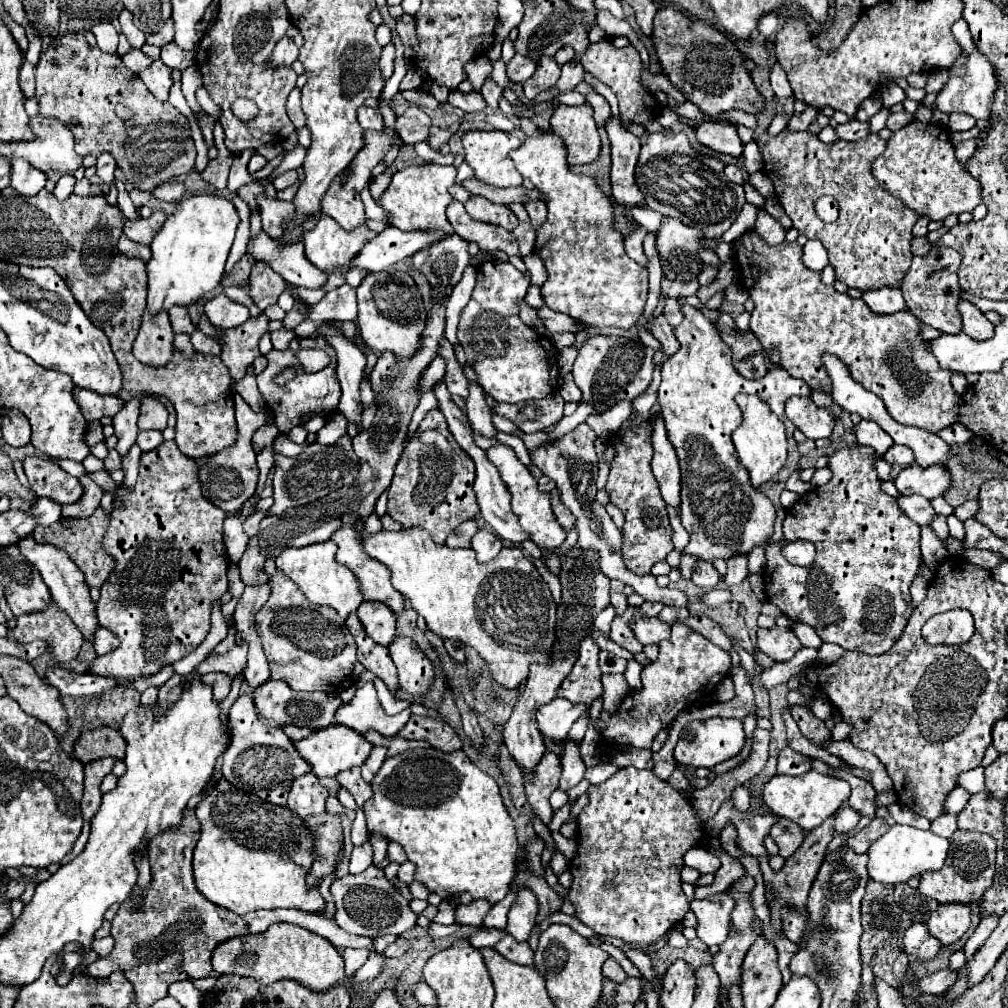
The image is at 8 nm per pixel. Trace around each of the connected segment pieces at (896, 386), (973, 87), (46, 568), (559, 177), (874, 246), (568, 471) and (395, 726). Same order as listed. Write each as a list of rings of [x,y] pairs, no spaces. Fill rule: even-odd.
[[[749,231],[733,245],[743,285],[755,303],[751,313],[751,331],[765,349],[779,347],[781,365],[789,371],[789,375],[803,379],[811,389],[827,391],[827,373],[823,371],[823,363],[819,363],[819,355],[823,355],[823,351],[835,353],[849,367],[855,381],[885,401],[885,407],[895,421],[931,433],[939,433],[957,421],[959,395],[951,387],[951,375],[947,375],[947,371],[939,371],[939,367],[935,367],[935,359],[923,351],[925,341],[919,337],[921,323],[915,319],[915,315],[911,315],[911,311],[901,311],[899,315],[875,315],[861,299],[851,299],[849,295],[837,293],[833,287],[823,285],[821,273],[807,271],[807,267],[803,267],[801,247],[797,243],[769,247],[757,237],[755,231]]]
[[[959,19],[951,27],[951,31],[963,51],[961,57],[957,57],[957,61],[949,67],[949,79],[945,87],[937,93],[933,109],[941,113],[961,111],[975,117],[977,121],[987,121],[987,103],[991,103],[991,91],[995,91],[995,71],[991,71],[991,63],[987,63],[987,57],[979,53],[979,49],[975,47],[965,19]]]
[[[23,535],[23,537],[19,537],[17,547],[19,547],[21,555],[37,567],[37,571],[41,573],[45,585],[47,585],[49,591],[51,591],[53,601],[55,601],[55,603],[59,605],[59,609],[63,609],[63,611],[69,615],[69,619],[77,625],[77,629],[83,633],[83,641],[93,643],[93,635],[95,635],[95,631],[97,631],[97,627],[99,627],[99,621],[97,621],[97,613],[95,613],[95,603],[93,603],[91,597],[89,597],[89,587],[87,587],[87,583],[85,583],[85,575],[77,569],[77,565],[69,559],[69,555],[67,555],[63,549],[59,549],[59,547],[55,547],[55,545],[49,545],[49,543],[35,543],[33,535]]]
[[[541,129],[535,137],[527,137],[517,149],[509,153],[513,159],[517,171],[529,179],[535,189],[547,195],[547,209],[549,217],[543,227],[537,231],[537,243],[535,253],[543,259],[549,279],[541,287],[543,299],[549,309],[567,313],[573,319],[579,319],[579,323],[587,323],[589,327],[621,327],[629,329],[637,323],[637,319],[643,313],[645,301],[647,301],[647,269],[639,267],[633,259],[629,259],[623,251],[623,235],[611,227],[613,223],[613,203],[607,199],[601,189],[597,187],[595,179],[587,175],[577,175],[569,169],[565,157],[567,149],[563,145],[563,139],[555,135],[551,129]]]
[[[781,131],[777,137],[769,137],[769,133],[763,133],[759,137],[759,147],[763,155],[763,173],[773,181],[777,201],[791,217],[793,227],[801,235],[805,235],[807,239],[819,239],[823,243],[823,247],[829,253],[829,265],[835,269],[835,279],[863,293],[881,287],[899,289],[913,259],[911,229],[917,223],[917,215],[911,213],[911,209],[903,207],[903,203],[895,199],[891,193],[883,191],[883,187],[871,173],[873,161],[885,151],[885,139],[881,139],[879,135],[867,135],[859,141],[837,141],[833,145],[825,145],[809,131],[795,131],[795,133]],[[821,195],[831,195],[837,199],[839,219],[835,223],[823,223],[815,215],[813,201]]]
[[[583,423],[575,431],[571,431],[569,435],[565,435],[565,437],[557,439],[555,443],[541,447],[535,453],[531,453],[531,459],[543,471],[543,475],[547,475],[551,481],[555,481],[563,505],[577,519],[577,531],[579,531],[577,545],[585,551],[595,551],[599,555],[599,569],[603,575],[607,575],[609,579],[619,579],[625,585],[631,585],[633,591],[639,593],[645,601],[661,601],[661,603],[671,605],[671,607],[687,607],[689,599],[683,591],[667,589],[667,587],[659,589],[655,576],[648,574],[639,577],[625,567],[623,555],[621,555],[621,547],[623,547],[621,531],[617,529],[613,519],[607,515],[605,507],[601,503],[595,503],[597,501],[595,499],[595,495],[597,495],[597,487],[595,487],[595,481],[597,481],[595,439],[597,439],[595,431],[587,423]]]
[[[369,681],[357,689],[357,695],[353,697],[351,703],[347,703],[339,709],[337,723],[347,725],[359,733],[365,733],[367,729],[375,727],[375,731],[379,731],[381,735],[393,737],[407,725],[409,717],[411,717],[409,709],[401,711],[395,717],[389,717],[383,711],[383,707],[379,705],[373,681]]]

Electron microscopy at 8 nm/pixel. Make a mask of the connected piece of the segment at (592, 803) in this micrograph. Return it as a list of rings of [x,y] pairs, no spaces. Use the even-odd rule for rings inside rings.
[[[623,767],[623,769],[619,769],[611,779],[607,779],[605,783],[601,783],[601,785],[591,785],[589,787],[589,805],[587,807],[583,807],[583,811],[579,813],[579,847],[577,847],[577,853],[575,853],[575,857],[571,859],[571,867],[573,869],[569,869],[571,871],[571,875],[573,875],[573,885],[571,885],[571,889],[569,889],[569,893],[567,893],[567,897],[569,897],[569,901],[575,905],[575,915],[577,915],[577,919],[581,921],[581,923],[585,923],[587,927],[591,927],[593,931],[597,931],[599,935],[613,935],[613,937],[619,937],[619,939],[623,939],[623,941],[627,941],[627,943],[651,943],[651,941],[657,941],[659,937],[663,937],[663,933],[667,931],[667,929],[671,929],[675,923],[679,923],[679,921],[683,921],[683,915],[689,911],[689,903],[687,903],[687,897],[685,897],[685,893],[683,893],[683,889],[681,889],[681,869],[685,867],[685,861],[683,861],[683,857],[685,857],[685,853],[689,851],[689,849],[693,849],[693,847],[703,847],[703,837],[705,837],[705,829],[703,829],[703,823],[701,823],[701,819],[697,819],[697,813],[695,813],[695,809],[693,809],[693,805],[691,805],[691,801],[683,795],[683,793],[679,793],[679,791],[675,791],[667,781],[661,781],[659,777],[655,777],[655,773],[651,771],[651,769],[635,769],[635,767]],[[609,881],[613,881],[615,883],[615,889],[613,891],[607,891],[607,883]]]

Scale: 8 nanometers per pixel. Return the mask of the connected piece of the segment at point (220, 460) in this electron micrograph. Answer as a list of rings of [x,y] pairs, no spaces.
[[[235,393],[235,417],[237,417],[237,441],[235,445],[211,455],[207,459],[207,465],[203,465],[199,469],[199,481],[201,481],[201,491],[203,497],[209,499],[215,507],[223,509],[223,511],[235,511],[239,509],[253,493],[257,487],[257,479],[259,479],[259,467],[255,461],[255,451],[251,445],[251,437],[253,433],[265,425],[265,415],[259,411],[255,413],[243,399],[239,393]]]

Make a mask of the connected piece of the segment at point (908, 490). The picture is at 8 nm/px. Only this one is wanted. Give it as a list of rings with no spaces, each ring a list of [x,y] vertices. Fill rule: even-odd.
[[[917,463],[905,467],[895,479],[893,479],[897,491],[901,495],[921,495],[925,499],[941,497],[951,485],[947,469],[941,465],[933,467],[919,467]]]

